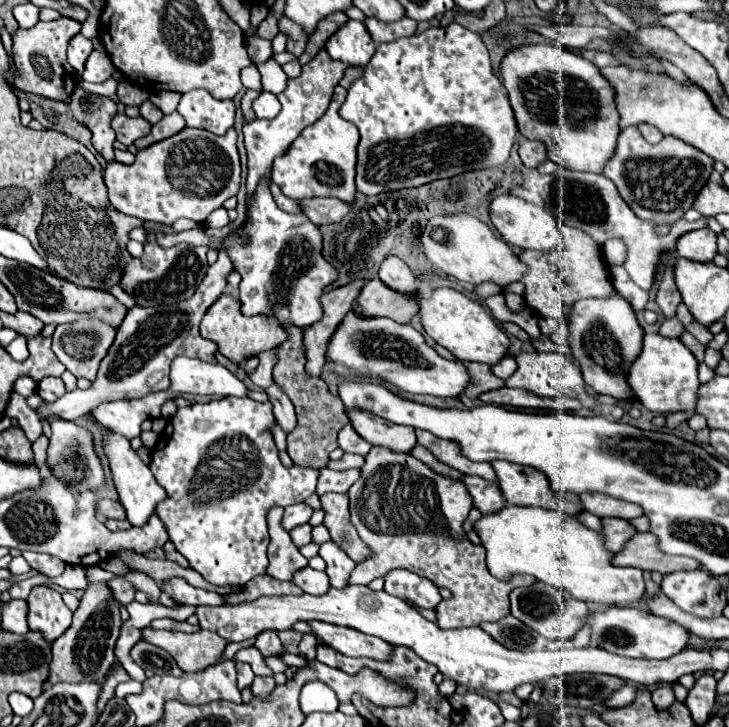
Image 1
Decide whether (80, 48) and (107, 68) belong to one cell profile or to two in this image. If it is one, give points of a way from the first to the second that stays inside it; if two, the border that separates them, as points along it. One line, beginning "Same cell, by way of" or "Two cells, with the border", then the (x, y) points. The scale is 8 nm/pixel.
Two cells, with the border (80, 79), (83, 75), (85, 62), (87, 61), (87, 58), (91, 55), (91, 52), (93, 52), (94, 49)

